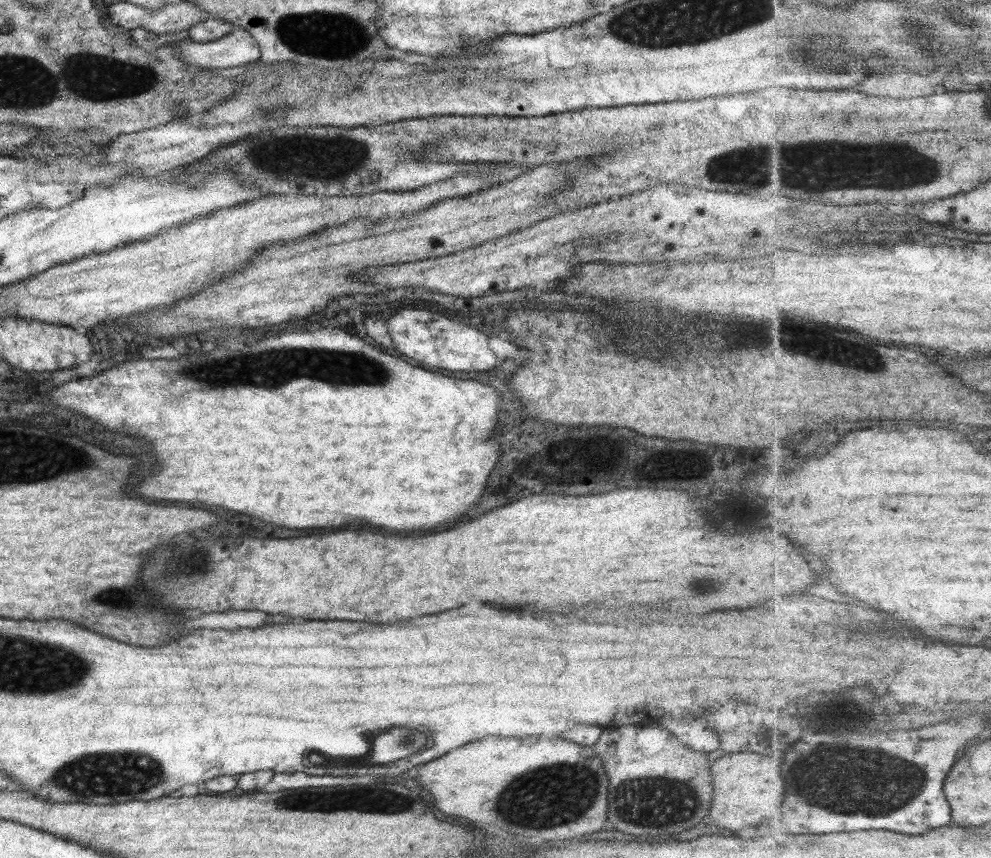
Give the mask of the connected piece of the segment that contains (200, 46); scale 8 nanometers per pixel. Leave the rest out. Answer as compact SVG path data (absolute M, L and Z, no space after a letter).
M234 27L229 34L208 43L196 43L189 37L174 41L174 52L182 62L198 68L231 68L260 57L258 44L245 30Z

